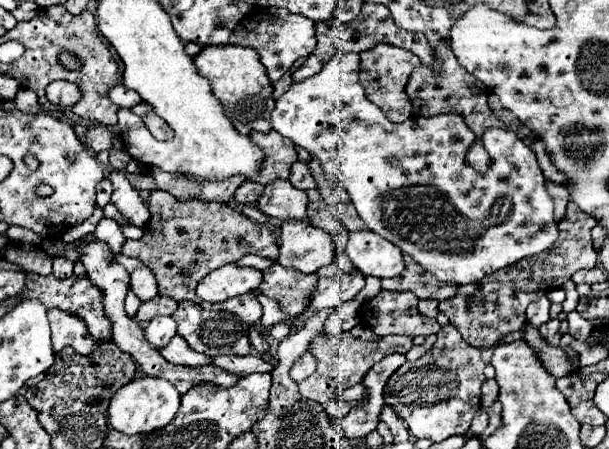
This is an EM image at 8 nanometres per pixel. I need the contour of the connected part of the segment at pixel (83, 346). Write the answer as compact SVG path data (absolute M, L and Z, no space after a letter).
M50 309L48 321L52 329L52 347L56 353L62 351L66 345L72 345L76 353L90 355L96 347L102 345L102 341L96 341L90 335L84 319L80 319L78 315L66 313L62 309Z

